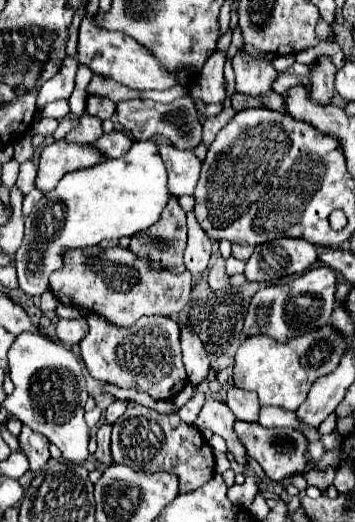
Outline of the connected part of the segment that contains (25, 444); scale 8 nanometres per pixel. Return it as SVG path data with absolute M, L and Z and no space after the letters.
M22 424L20 432L20 450L26 454L30 462L30 472L38 472L48 460L50 460L50 440L38 432L34 432L30 426Z

